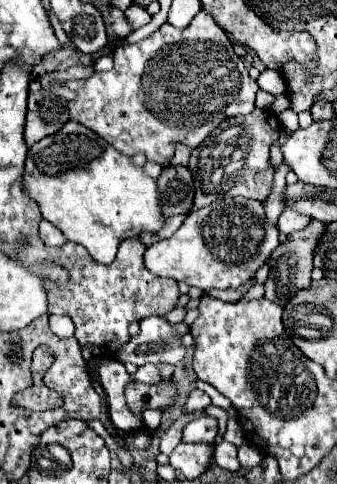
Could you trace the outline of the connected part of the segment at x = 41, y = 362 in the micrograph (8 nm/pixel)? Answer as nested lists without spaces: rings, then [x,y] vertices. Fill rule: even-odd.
[[[45,347],[37,349],[33,353],[33,365],[31,365],[31,373],[33,373],[33,385],[41,385],[43,383],[43,375],[51,365],[51,357],[49,351]]]

